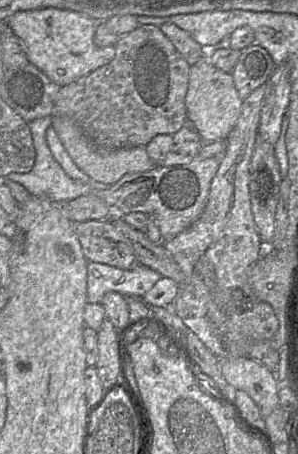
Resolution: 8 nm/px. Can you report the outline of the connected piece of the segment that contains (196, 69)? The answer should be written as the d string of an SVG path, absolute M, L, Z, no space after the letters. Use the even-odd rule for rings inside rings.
M203 56L190 67L185 97L187 119L194 124L203 142L226 140L236 125L242 104L243 101L235 88L232 75L213 66L207 56Z

